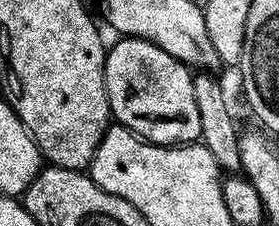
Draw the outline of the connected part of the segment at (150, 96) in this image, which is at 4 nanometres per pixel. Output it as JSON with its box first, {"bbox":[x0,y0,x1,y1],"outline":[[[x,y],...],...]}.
{"bbox":[105,37,201,145],"outline":[[[119,37],[114,41],[116,43],[110,44],[105,61],[105,85],[114,122],[129,128],[149,143],[182,145],[196,142],[201,133],[201,116],[197,113],[197,100],[193,98],[192,68],[169,57],[165,49],[144,39]]]}

